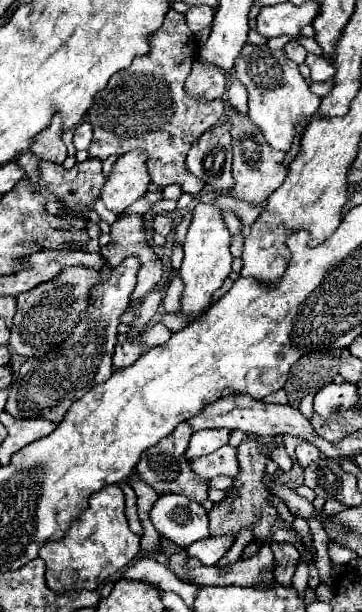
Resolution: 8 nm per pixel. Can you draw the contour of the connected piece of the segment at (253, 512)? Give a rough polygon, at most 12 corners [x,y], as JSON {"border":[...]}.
{"border":[[260,443],[238,447],[234,489],[208,513],[210,533],[270,533],[276,509]]}

